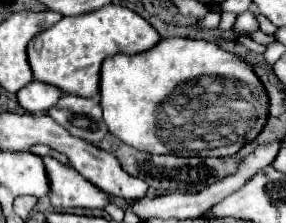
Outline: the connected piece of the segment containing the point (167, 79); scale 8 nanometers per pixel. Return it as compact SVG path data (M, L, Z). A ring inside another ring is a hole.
M162 38L158 42L158 46L152 46L148 52L142 52L142 54L114 54L106 62L102 62L102 70L100 70L100 106L102 106L102 112L104 112L104 122L108 126L108 132L118 136L122 142L126 142L128 146L132 146L136 150L150 152L150 154L178 154L178 156L202 156L202 158L206 158L206 156L232 156L246 142L252 142L258 136L258 132L262 130L264 122L266 122L268 96L264 92L262 82L252 72L252 68L246 62L242 62L236 54L224 52L214 42L206 42L206 40ZM202 98L208 104L204 108L200 108Z

